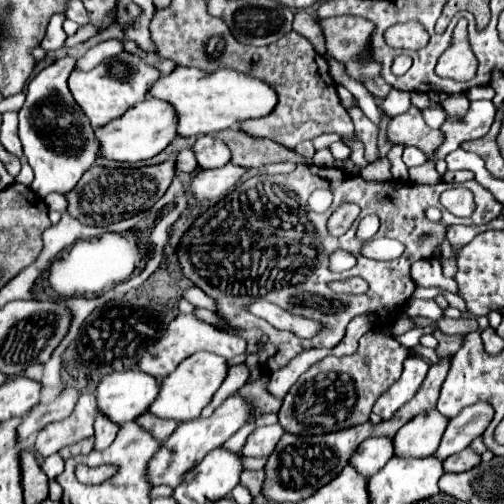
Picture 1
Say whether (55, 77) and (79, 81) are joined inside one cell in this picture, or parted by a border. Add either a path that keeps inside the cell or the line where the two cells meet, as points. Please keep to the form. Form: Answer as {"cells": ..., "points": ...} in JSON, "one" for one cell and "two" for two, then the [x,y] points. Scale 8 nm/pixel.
{"cells":"two","points":[[75,69],[67,83],[74,100],[80,105],[80,108],[86,114],[87,119],[90,119],[91,125],[95,129]]}

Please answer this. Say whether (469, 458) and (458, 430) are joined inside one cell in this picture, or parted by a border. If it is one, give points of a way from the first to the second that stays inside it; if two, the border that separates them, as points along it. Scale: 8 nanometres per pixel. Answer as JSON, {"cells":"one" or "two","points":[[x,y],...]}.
{"cells":"two","points":[[443,461],[446,458],[449,458],[454,454],[458,454],[458,452],[461,452],[462,450],[465,450],[466,448],[470,447]]}

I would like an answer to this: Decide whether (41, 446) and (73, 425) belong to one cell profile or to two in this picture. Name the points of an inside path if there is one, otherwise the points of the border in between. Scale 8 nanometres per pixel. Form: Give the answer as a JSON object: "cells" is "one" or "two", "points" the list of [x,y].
{"cells":"one","points":[[44,447]]}

